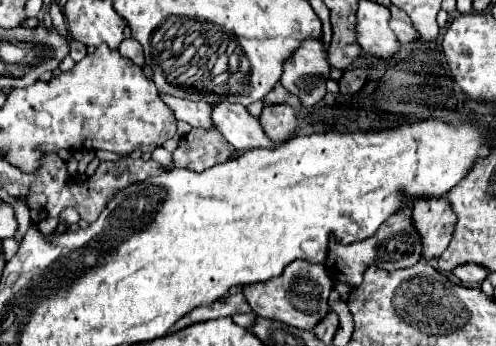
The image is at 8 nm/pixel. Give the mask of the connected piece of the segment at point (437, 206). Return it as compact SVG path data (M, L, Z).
M423 198L413 204L411 220L421 236L421 260L433 260L445 252L451 242L455 214L447 198Z

